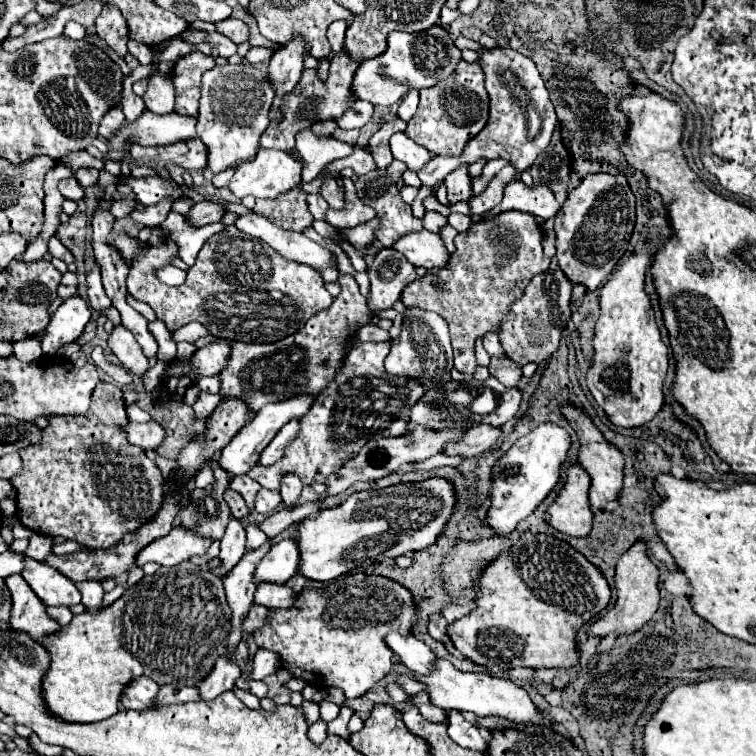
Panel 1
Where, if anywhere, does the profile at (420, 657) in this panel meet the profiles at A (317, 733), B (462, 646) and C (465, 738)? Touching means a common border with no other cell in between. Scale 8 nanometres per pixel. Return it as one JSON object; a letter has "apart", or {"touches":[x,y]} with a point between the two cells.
{"A":"apart","B":"apart","C":"apart"}

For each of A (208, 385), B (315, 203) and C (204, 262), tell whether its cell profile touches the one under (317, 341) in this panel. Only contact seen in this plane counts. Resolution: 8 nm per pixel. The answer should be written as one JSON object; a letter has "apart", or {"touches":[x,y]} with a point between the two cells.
{"A":{"touches":[220,384]},"B":"apart","C":{"touches":[286,335]}}

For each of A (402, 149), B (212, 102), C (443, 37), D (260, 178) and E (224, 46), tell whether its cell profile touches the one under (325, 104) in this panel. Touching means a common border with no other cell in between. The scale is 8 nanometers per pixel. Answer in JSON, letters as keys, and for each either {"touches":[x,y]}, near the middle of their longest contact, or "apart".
{"A":"apart","B":{"touches":[261,135]},"C":{"touches":[350,84]},"D":{"touches":[273,147]},"E":"apart"}

